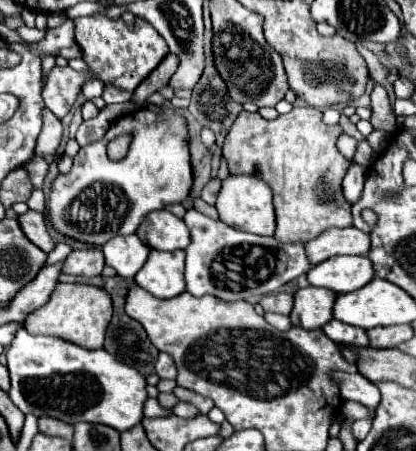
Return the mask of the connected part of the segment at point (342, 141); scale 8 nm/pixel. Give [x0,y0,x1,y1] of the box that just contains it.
[338,134,357,160]

